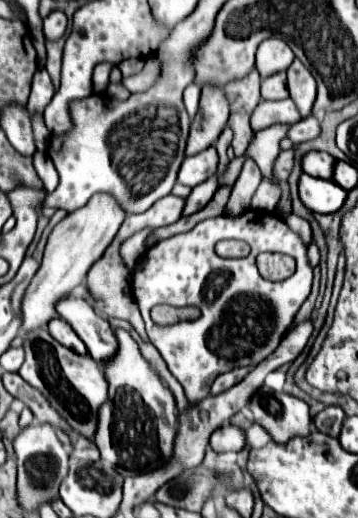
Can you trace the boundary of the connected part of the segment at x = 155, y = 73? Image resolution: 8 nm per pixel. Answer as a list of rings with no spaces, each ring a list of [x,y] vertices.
[[[153,59],[151,63],[147,63],[147,65],[141,69],[141,73],[131,75],[131,77],[125,77],[125,79],[121,81],[121,85],[123,85],[127,91],[137,93],[137,91],[149,89],[149,87],[157,81],[157,77],[159,77],[159,61]]]

